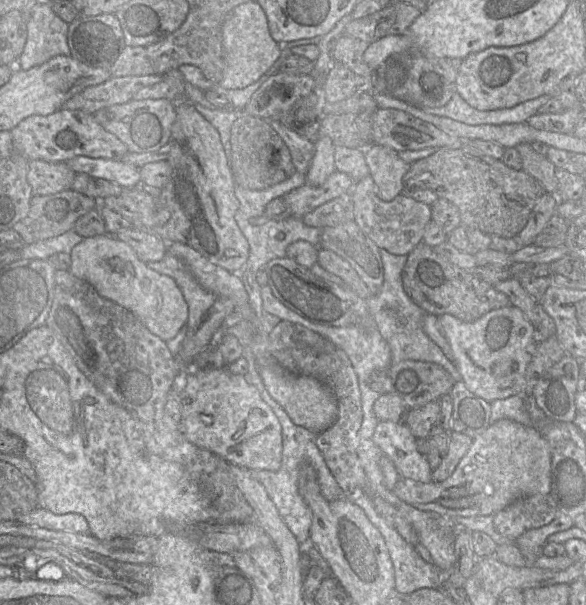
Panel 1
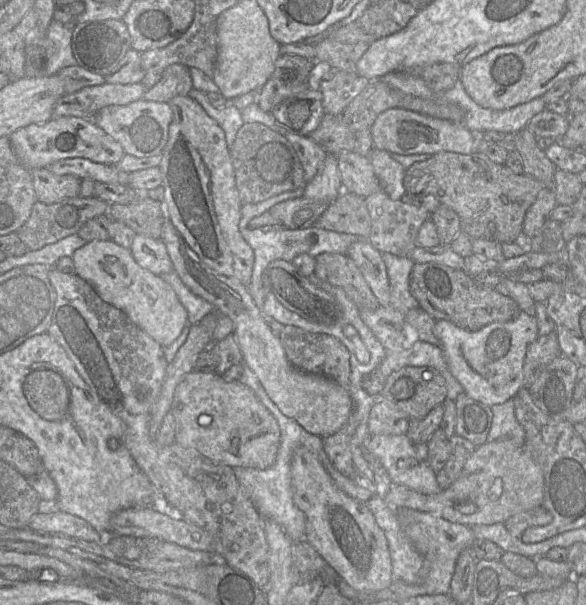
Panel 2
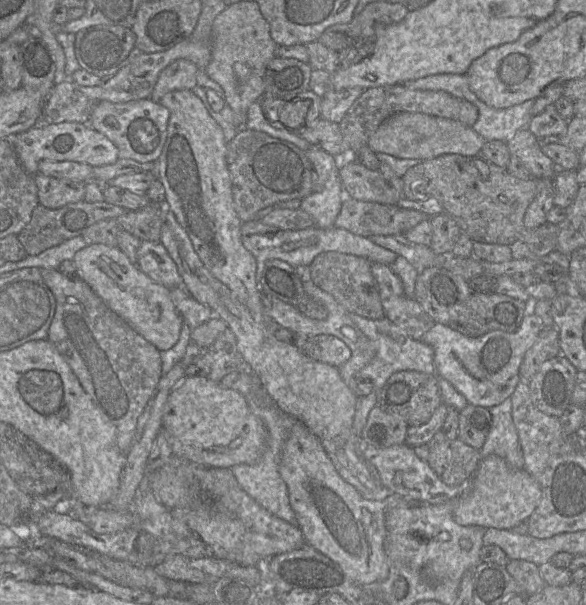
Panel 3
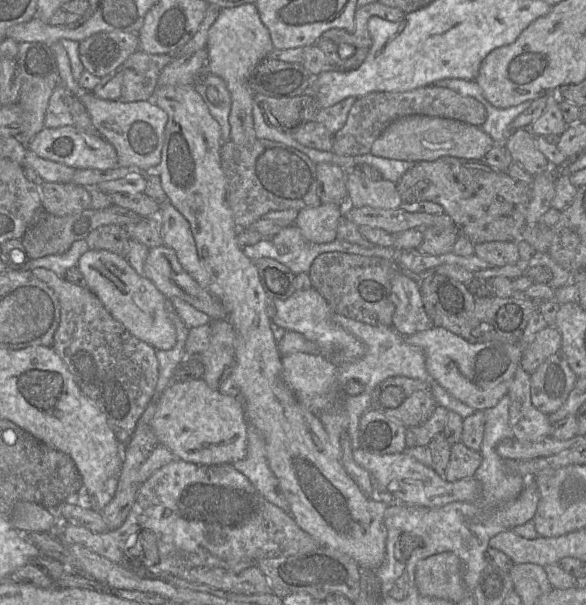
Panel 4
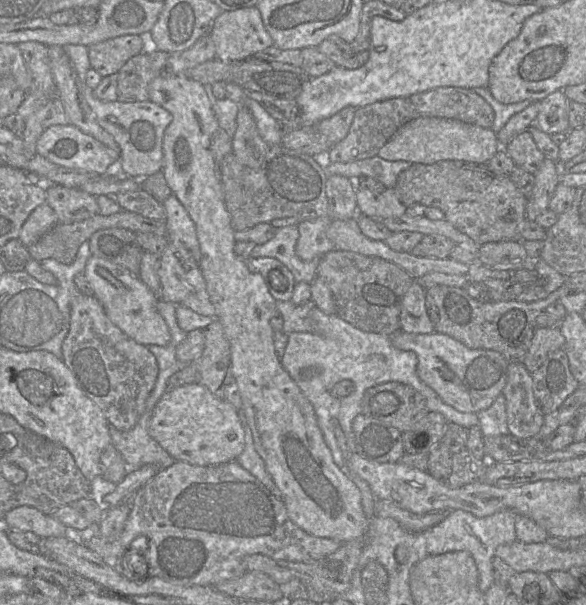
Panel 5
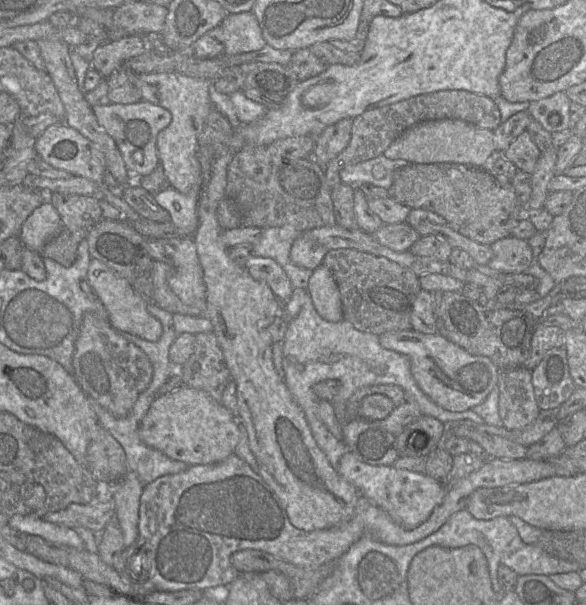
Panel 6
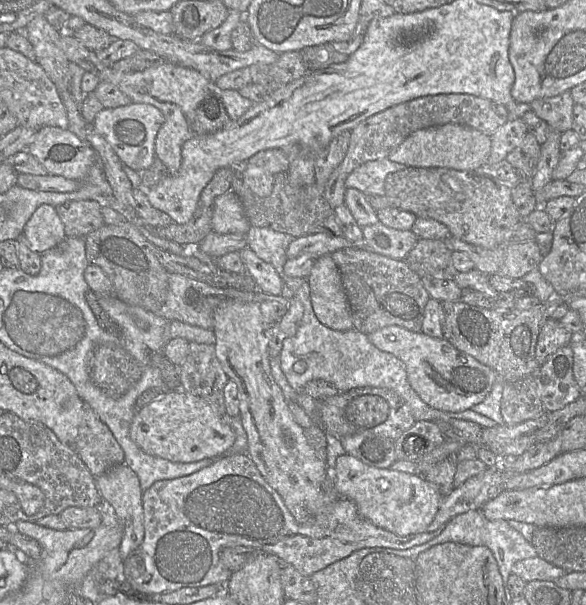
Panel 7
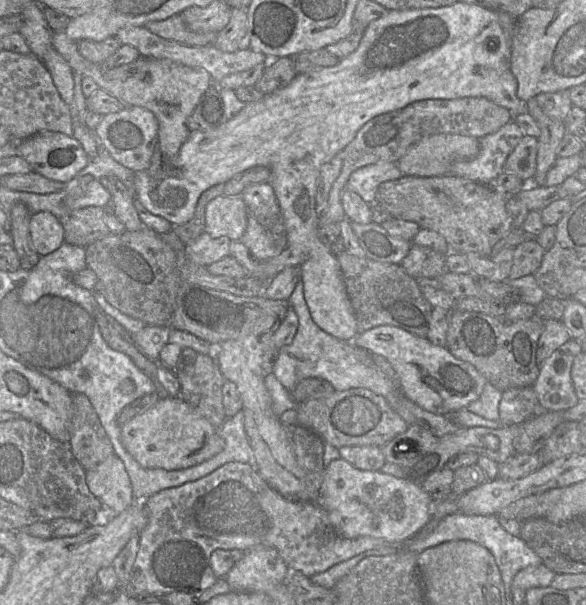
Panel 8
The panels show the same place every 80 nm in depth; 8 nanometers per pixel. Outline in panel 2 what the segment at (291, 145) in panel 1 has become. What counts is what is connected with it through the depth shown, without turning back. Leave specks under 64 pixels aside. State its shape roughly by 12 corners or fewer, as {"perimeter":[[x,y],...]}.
{"perimeter":[[282,135],[295,149],[308,183],[328,153],[309,136]]}

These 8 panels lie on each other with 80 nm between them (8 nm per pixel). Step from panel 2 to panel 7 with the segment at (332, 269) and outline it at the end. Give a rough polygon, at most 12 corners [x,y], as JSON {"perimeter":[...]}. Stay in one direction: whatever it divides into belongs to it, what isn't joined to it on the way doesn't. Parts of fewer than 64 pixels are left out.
{"perimeter":[[345,247],[354,329],[420,333],[430,297],[405,260]]}

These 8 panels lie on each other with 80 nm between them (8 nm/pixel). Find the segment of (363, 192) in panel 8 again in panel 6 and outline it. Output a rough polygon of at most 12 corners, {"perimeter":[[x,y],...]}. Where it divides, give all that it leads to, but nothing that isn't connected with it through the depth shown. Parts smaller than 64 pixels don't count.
{"perimeter":[[379,155],[340,171],[341,182],[386,190],[407,160]]}

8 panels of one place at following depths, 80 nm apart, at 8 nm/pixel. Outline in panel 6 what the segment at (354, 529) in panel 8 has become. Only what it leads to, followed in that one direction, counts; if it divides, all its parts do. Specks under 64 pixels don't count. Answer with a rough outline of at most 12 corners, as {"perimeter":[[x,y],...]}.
{"perimeter":[[352,452],[337,471],[412,530],[447,492],[425,473],[370,465]]}

